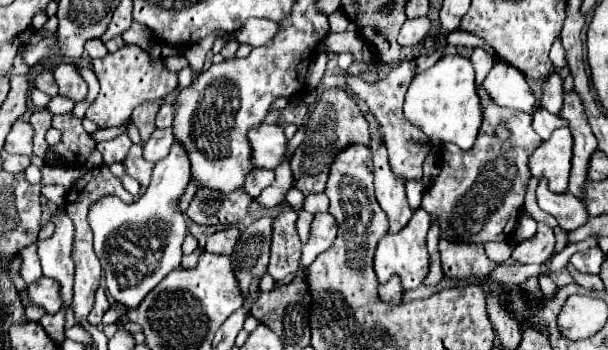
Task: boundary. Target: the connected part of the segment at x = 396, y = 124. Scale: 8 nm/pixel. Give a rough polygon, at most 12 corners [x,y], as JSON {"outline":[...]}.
{"outline":[[414,61],[370,85],[348,73],[354,95],[380,121],[390,167],[422,177],[428,137],[402,113]]}

